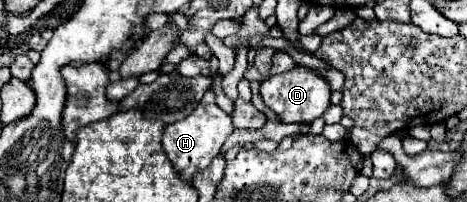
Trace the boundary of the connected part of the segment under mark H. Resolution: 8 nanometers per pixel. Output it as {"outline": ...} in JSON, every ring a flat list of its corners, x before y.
{"outline":[[209,89,201,103,197,105,197,109,191,113,191,117,185,117,183,121,171,123,165,127,163,137,161,137,161,147,165,151,165,155,171,159,175,171,179,173,179,177,185,183,193,183,195,175,205,171,211,161,219,155,221,145,225,143,225,139,233,133,233,119,229,113,225,113,217,103,215,103,215,93]]}

